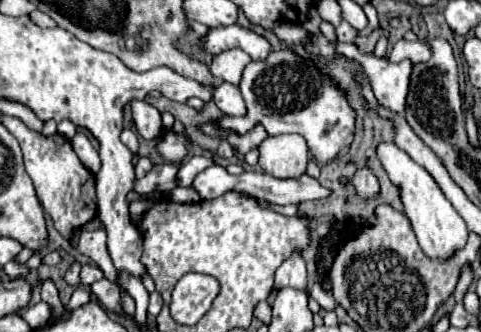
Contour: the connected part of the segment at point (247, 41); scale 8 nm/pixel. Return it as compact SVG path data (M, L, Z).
M241 24L211 28L207 32L207 36L205 36L205 50L207 52L219 54L229 48L241 48L253 60L265 60L267 54L271 52L271 44L265 36L257 34L251 28L245 28Z

